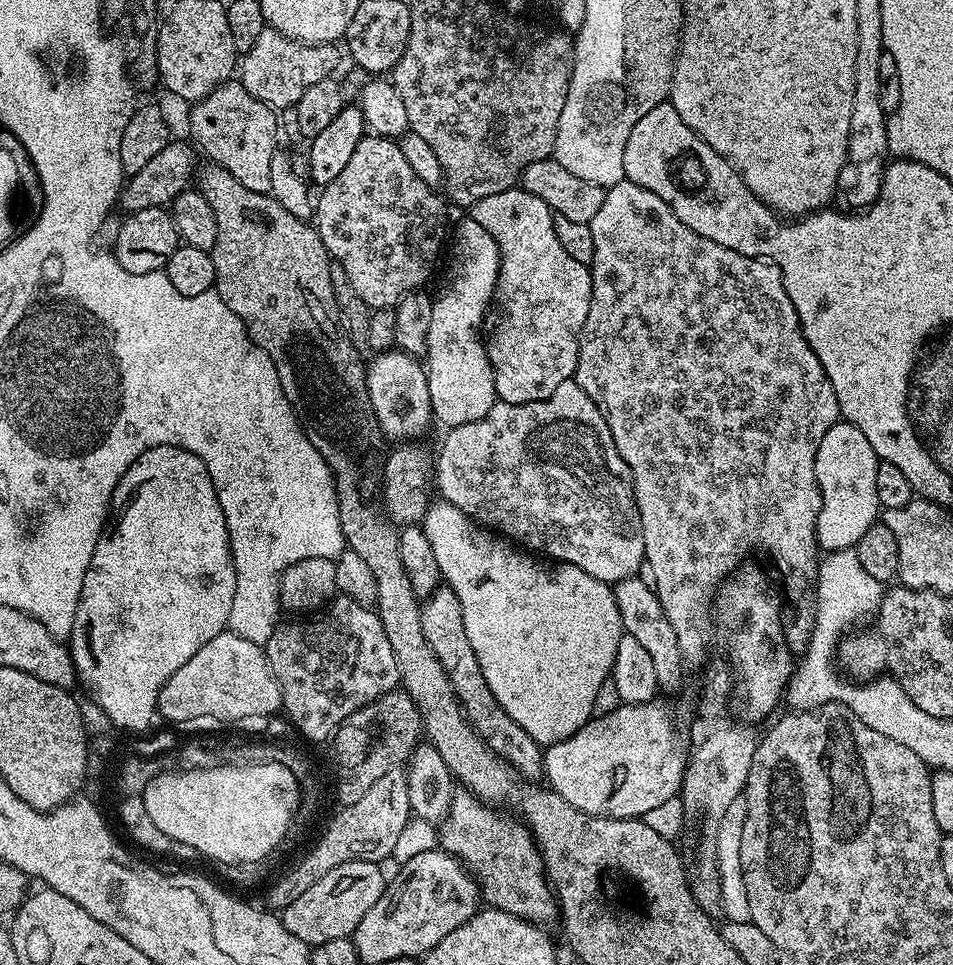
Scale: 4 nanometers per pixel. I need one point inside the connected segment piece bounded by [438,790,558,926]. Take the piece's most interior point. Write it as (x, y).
(503, 859)

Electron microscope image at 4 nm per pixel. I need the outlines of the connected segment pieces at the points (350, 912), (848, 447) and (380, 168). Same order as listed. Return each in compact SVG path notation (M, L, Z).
M355 860L342 862L330 874L318 878L310 890L305 890L299 898L294 898L290 906L282 910L282 919L286 930L294 934L294 938L302 938L302 942L315 946L322 942L330 942L334 938L349 938L352 931L366 918L370 906L382 898L386 887L384 872L375 860Z
M837 422L830 430L826 430L826 438L822 438L816 455L816 481L822 493L822 510L816 523L816 543L825 553L837 552L843 548L855 548L862 534L866 534L866 530L870 530L870 526L877 523L882 512L878 502L877 463L874 446L866 442L866 434L862 434L858 426Z
M371 134L358 142L342 174L319 189L314 200L316 233L368 308L395 309L403 296L423 289L431 278L440 247L446 244L445 201L436 195L414 174L395 139Z

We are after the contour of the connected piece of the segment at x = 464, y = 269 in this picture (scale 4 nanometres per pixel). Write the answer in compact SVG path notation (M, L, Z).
M464 218L456 224L456 237L451 237L452 261L448 264L448 277L444 280L444 289L432 301L430 310L430 334L426 334L426 371L428 373L428 389L430 390L430 406L432 415L437 421L444 423L445 429L466 426L466 422L478 422L478 418L486 418L490 410L498 402L494 374L488 361L488 350L482 339L482 325L490 311L496 294L496 279L500 273L500 251L494 238L484 227L471 218Z

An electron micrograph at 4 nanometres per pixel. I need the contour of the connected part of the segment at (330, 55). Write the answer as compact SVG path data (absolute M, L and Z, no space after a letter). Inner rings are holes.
M265 27L264 32L258 34L258 42L254 42L254 46L243 53L238 64L238 80L245 90L258 98L258 102L273 110L292 110L295 109L298 98L302 98L302 94L306 94L314 82L322 82L335 73L332 71L340 60L336 50L336 44L299 44L296 40L288 40L280 32Z

